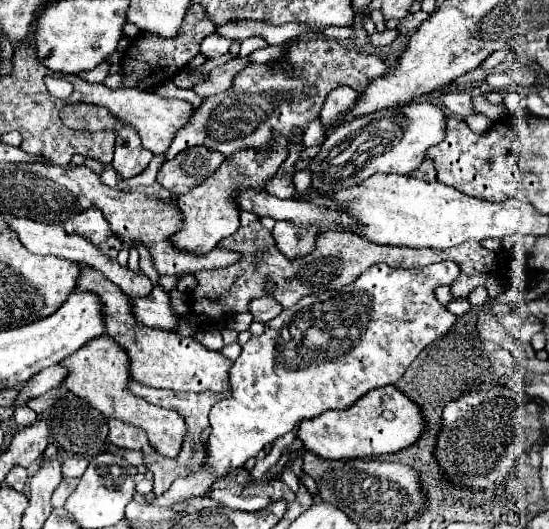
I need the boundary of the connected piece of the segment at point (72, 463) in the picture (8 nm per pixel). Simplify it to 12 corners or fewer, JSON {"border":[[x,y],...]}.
{"border":[[69,456],[63,462],[65,478],[81,478],[87,468],[83,456]]}

